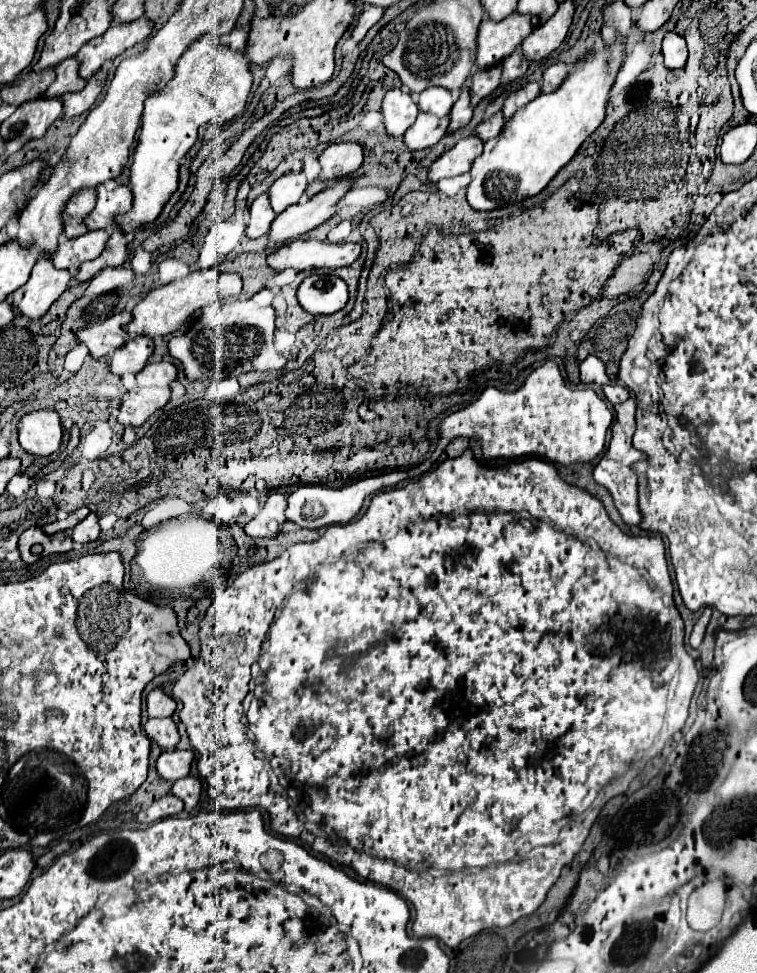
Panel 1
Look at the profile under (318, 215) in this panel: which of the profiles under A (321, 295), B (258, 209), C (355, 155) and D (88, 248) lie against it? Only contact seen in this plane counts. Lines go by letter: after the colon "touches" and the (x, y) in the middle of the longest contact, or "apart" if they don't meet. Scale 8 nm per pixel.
A: apart
B: touches (270, 224)
C: touches (336, 181)
D: apart

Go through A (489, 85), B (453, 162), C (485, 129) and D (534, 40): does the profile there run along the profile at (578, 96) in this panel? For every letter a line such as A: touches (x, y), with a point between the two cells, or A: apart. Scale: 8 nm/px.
A: apart
B: touches (477, 156)
C: touches (499, 132)
D: apart

